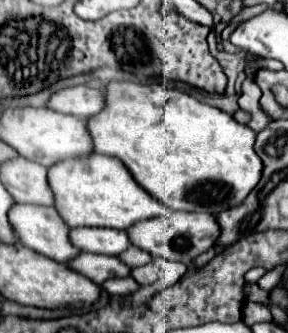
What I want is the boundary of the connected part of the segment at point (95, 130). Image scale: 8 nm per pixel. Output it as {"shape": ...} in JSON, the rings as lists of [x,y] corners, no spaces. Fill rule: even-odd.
{"shape":[[[111,80],[103,86],[103,92],[105,108],[87,120],[89,134],[93,136],[93,152],[119,158],[133,178],[169,210],[209,212],[217,216],[219,212],[241,204],[257,186],[263,164],[253,150],[255,132],[249,126],[239,124],[227,112],[163,84]]]}

